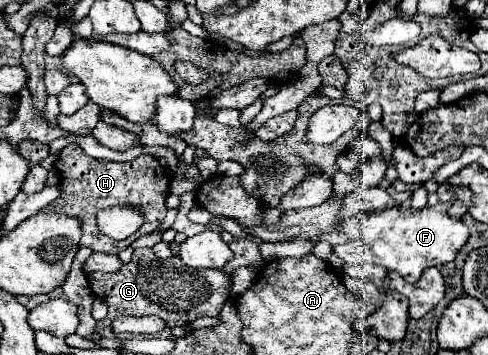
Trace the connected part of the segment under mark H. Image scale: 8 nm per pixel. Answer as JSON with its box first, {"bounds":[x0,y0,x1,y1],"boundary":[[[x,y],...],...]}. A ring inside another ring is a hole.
{"bounds":[44,146,170,254],"boundary":[[[66,146],[56,158],[56,170],[60,172],[60,198],[54,200],[50,206],[46,206],[44,212],[62,212],[70,214],[82,220],[82,246],[92,248],[94,252],[104,252],[104,254],[120,254],[124,248],[128,248],[134,240],[146,234],[152,234],[158,224],[166,216],[166,196],[170,190],[170,178],[168,178],[168,168],[160,164],[156,156],[142,154],[132,162],[110,162],[110,160],[96,160],[84,154],[80,146]],[[112,206],[134,206],[144,214],[144,224],[128,236],[124,242],[112,240],[106,234],[100,232],[98,222],[96,222],[96,212],[102,208],[112,208]]]}

